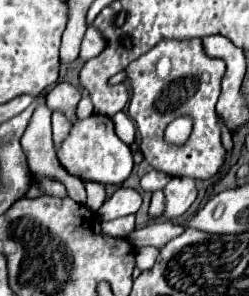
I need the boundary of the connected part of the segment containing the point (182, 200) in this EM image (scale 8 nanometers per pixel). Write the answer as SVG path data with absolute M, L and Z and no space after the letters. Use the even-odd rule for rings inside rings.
M174 177L170 183L162 189L164 191L164 217L166 219L176 219L182 217L190 205L197 198L198 191L194 185L194 179L189 177Z

